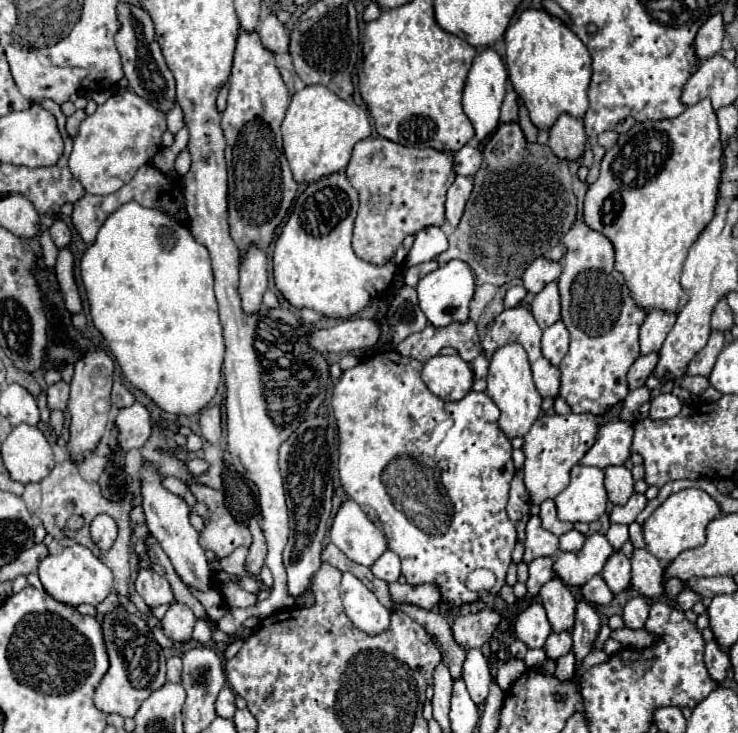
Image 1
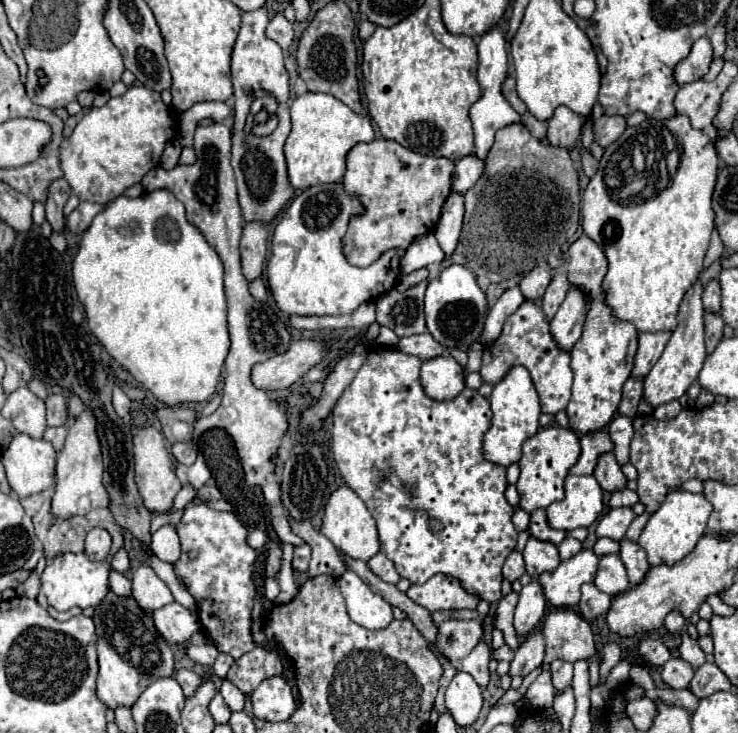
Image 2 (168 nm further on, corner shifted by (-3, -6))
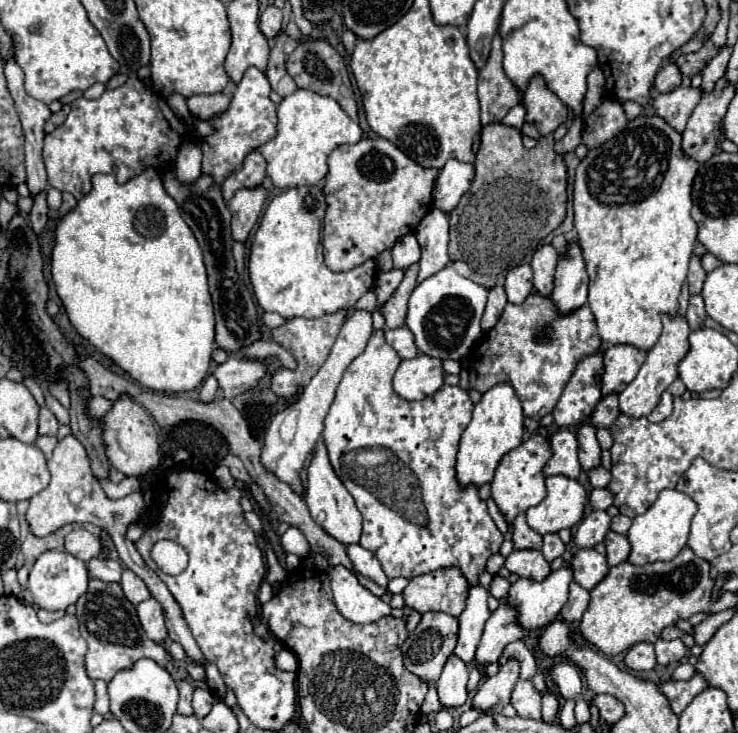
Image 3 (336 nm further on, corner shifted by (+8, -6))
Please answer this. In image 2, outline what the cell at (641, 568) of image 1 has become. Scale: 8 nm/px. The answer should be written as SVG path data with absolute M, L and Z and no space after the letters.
M627 538L621 540L621 552L619 552L625 568L627 568L627 576L631 586L637 586L643 582L643 578L649 572L649 562L647 562L647 552L643 552L643 548L637 542L631 542Z

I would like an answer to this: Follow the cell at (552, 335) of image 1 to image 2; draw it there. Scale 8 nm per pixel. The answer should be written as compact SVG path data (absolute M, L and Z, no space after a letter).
M571 286L565 302L551 320L551 336L559 346L559 350L569 352L581 338L585 312L587 312L587 298L583 296L583 292Z

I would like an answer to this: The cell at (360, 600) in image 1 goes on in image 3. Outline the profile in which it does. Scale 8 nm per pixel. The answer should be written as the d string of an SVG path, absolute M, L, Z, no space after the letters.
M334 566L328 572L334 602L344 618L356 624L376 622L392 612L392 608L368 588L364 588L356 574L344 566Z

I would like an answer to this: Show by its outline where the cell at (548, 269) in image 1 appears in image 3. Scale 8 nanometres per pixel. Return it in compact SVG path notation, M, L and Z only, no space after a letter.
M530 264L514 266L514 268L508 272L508 274L506 274L506 282L504 282L504 290L506 290L508 302L512 302L512 304L522 304L522 302L534 292L532 268L530 268Z

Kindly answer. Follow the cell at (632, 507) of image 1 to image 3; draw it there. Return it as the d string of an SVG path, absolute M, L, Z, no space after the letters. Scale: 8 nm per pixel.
M592 512L578 524L578 530L574 534L574 544L578 548L596 546L598 542L604 540L608 530L610 530L610 516L606 512Z

